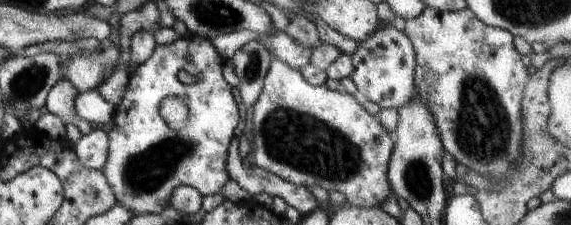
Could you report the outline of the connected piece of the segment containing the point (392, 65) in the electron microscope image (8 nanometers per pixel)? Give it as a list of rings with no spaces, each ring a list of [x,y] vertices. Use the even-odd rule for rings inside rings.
[[[393,24],[382,25],[373,35],[359,42],[359,49],[350,56],[354,71],[350,78],[357,86],[358,98],[376,103],[381,110],[399,109],[416,96],[415,51],[409,37]]]

